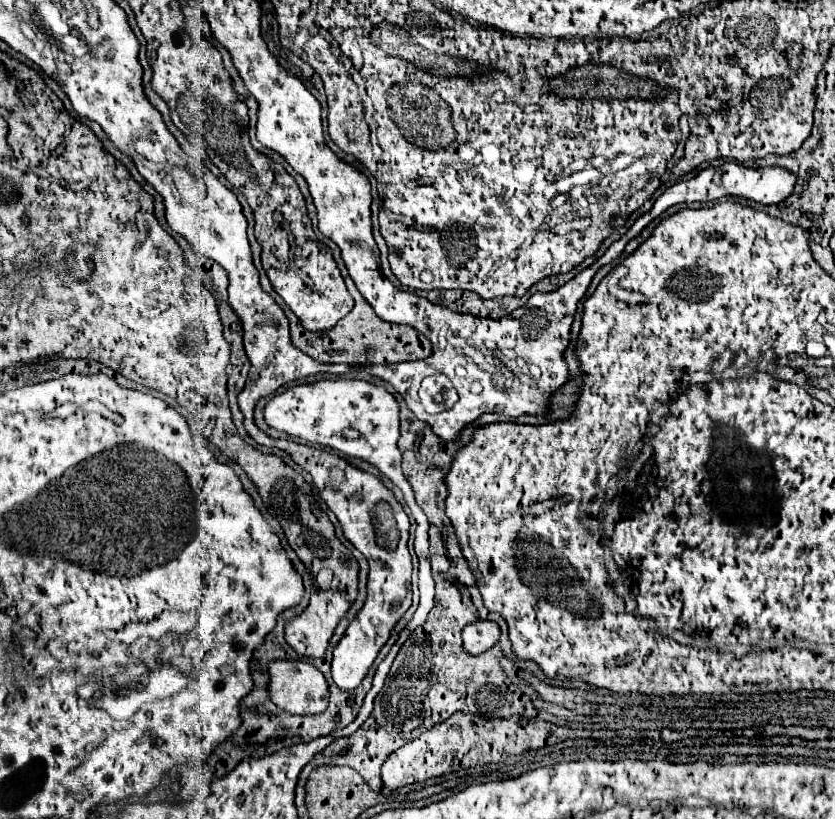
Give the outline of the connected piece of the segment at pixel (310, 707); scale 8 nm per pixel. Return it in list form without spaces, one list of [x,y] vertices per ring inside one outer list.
[[[271,661],[269,663],[269,699],[283,711],[291,715],[313,715],[327,709],[329,703],[329,687],[323,673],[305,661]]]

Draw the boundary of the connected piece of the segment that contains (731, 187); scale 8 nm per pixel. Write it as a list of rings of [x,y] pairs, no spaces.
[[[725,163],[725,165],[721,165],[721,167],[709,167],[709,169],[703,169],[697,177],[693,177],[693,179],[689,179],[689,181],[671,185],[671,187],[653,203],[653,209],[651,209],[649,213],[641,215],[641,217],[635,221],[635,225],[631,227],[631,231],[635,231],[633,237],[637,237],[653,219],[657,219],[663,211],[667,211],[671,205],[677,205],[677,203],[713,201],[713,199],[727,197],[727,195],[745,197],[745,199],[751,199],[751,201],[763,203],[763,205],[781,203],[781,201],[785,201],[785,199],[793,193],[795,181],[797,181],[797,177],[795,177],[791,171],[783,169],[783,167],[745,167],[745,165],[741,165],[741,163]]]

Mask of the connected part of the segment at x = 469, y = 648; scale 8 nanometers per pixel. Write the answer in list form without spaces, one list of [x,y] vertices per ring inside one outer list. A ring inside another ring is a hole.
[[[473,621],[463,629],[463,649],[471,655],[485,653],[499,641],[501,629],[493,621]]]

